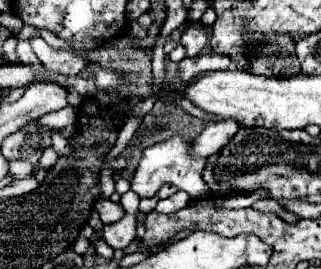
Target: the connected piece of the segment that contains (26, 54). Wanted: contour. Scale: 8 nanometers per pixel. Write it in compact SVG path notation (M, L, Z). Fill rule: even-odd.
M25 39L25 41L19 41L19 43L17 43L17 51L19 51L19 59L21 59L21 63L39 67L39 59L35 57L35 53L33 53L33 49L31 49L31 45L29 45L29 39Z

